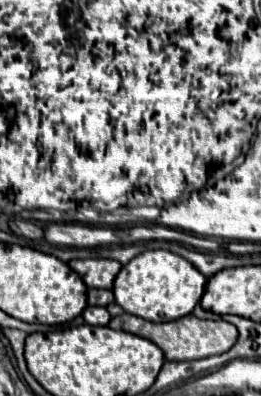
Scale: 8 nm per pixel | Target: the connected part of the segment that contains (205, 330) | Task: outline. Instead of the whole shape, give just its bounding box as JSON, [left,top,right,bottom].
[110,313,238,361]

